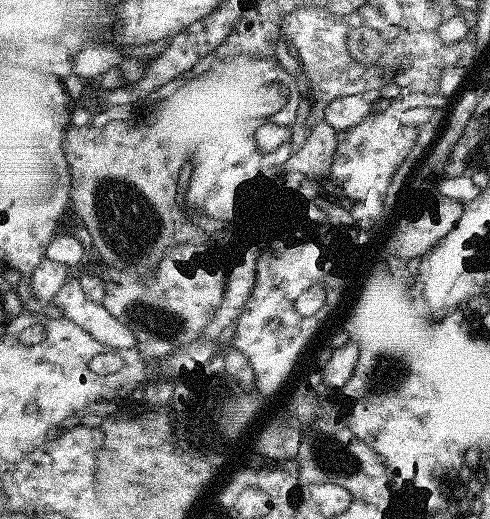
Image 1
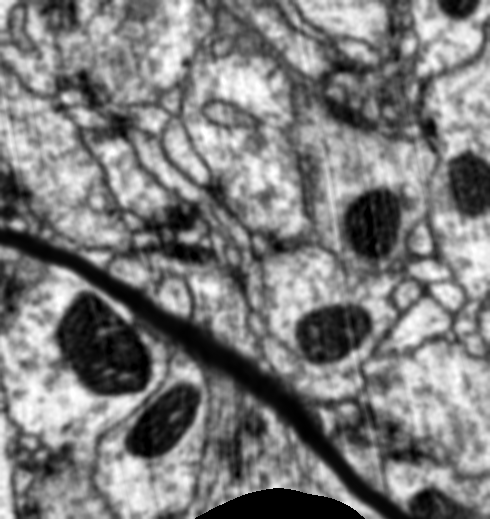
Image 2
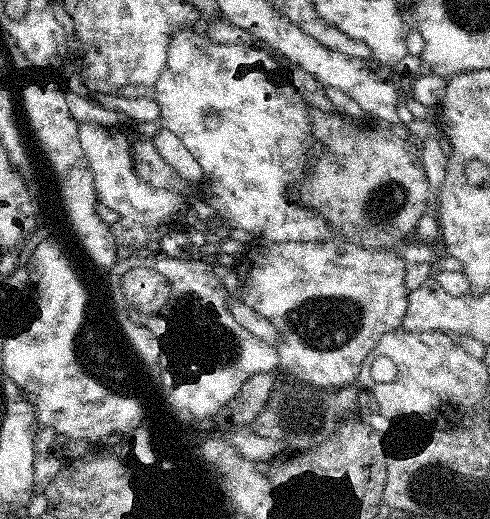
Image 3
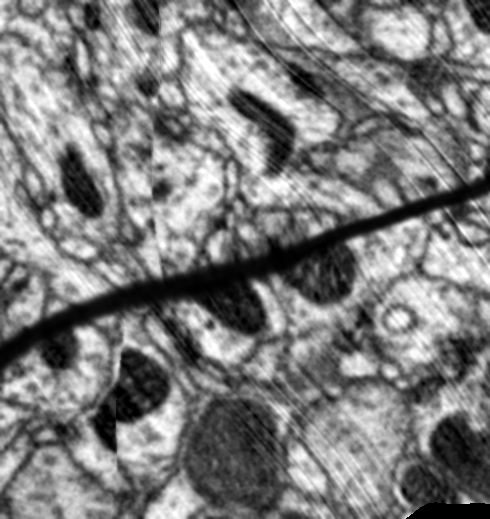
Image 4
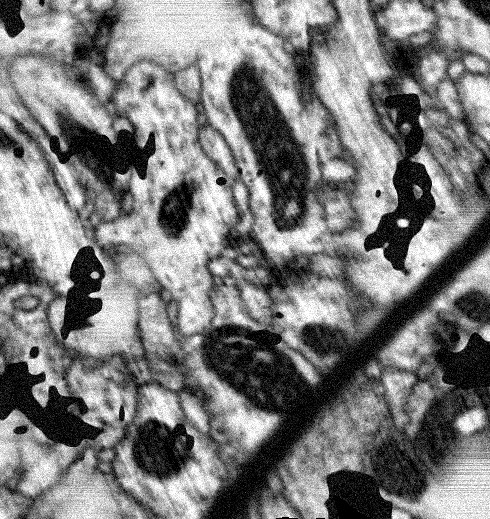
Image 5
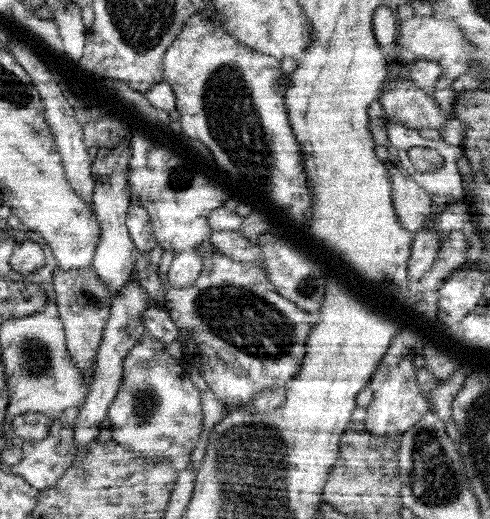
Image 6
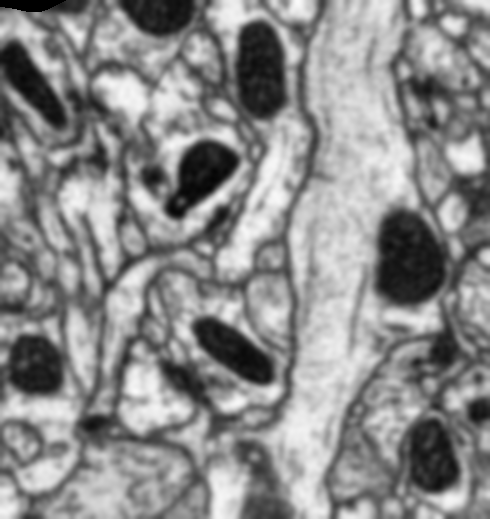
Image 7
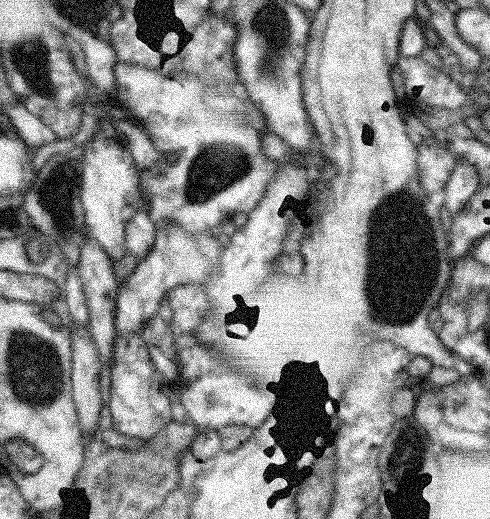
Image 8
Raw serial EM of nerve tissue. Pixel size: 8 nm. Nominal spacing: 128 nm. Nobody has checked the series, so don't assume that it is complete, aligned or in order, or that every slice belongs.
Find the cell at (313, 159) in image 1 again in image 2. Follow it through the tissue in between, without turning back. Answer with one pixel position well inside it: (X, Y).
(177, 145)

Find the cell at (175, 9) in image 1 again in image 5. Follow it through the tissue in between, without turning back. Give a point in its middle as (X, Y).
(402, 18)

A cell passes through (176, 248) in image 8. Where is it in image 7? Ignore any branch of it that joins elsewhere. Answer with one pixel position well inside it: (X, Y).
(123, 305)

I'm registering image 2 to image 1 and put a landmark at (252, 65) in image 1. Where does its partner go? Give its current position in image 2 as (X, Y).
(241, 74)

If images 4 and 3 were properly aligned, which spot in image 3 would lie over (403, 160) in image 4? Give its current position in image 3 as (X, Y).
(380, 170)

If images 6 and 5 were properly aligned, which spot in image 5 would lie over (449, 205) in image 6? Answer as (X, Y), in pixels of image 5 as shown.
(483, 197)

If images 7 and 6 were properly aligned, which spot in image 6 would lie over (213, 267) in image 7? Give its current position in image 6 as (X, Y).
(231, 240)

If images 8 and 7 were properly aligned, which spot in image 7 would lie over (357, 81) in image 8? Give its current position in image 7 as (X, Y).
(354, 75)

